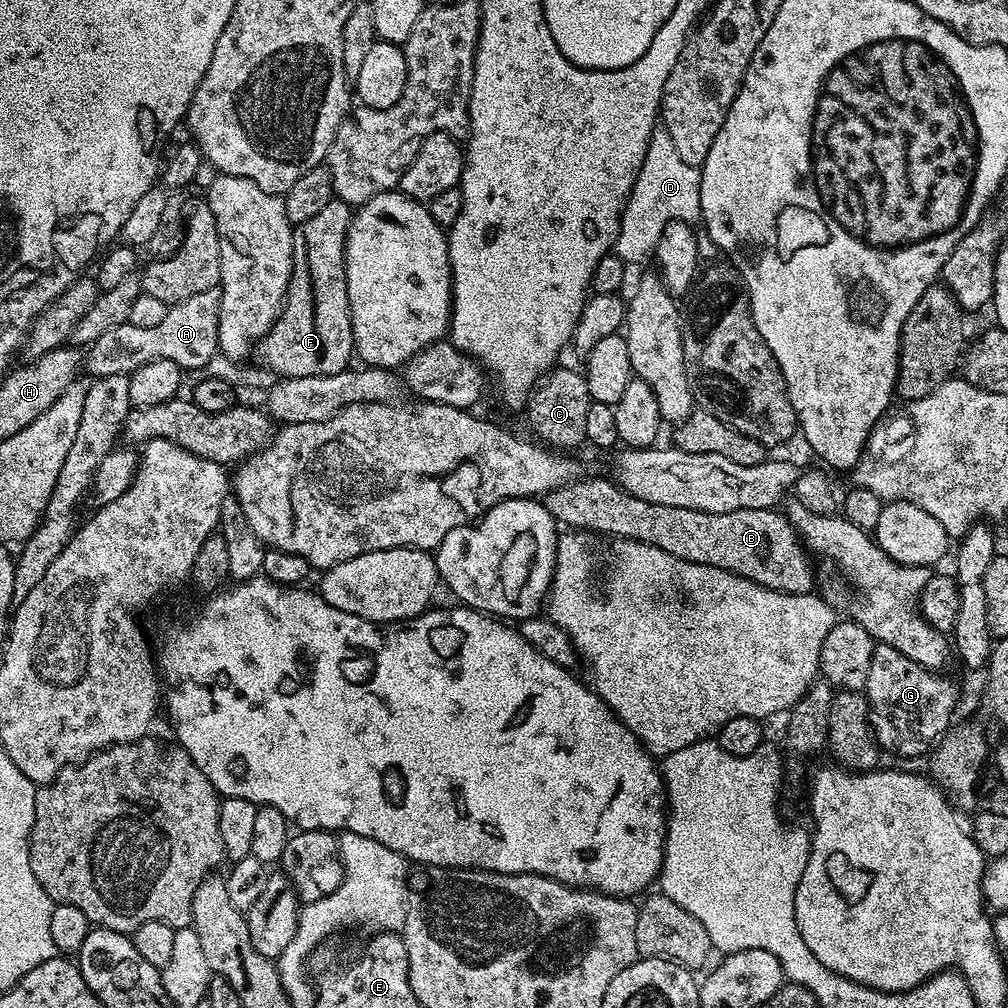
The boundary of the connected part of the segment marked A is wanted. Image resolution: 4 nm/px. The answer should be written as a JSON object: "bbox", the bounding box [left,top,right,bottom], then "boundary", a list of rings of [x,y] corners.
{"bbox":[86,289,220,377],"boundary":[[[220,289],[202,290],[194,298],[186,298],[180,304],[173,304],[168,309],[166,318],[158,326],[134,326],[123,324],[106,330],[102,338],[86,348],[86,372],[89,377],[122,374],[128,376],[137,372],[146,362],[169,360],[181,370],[204,368],[218,352],[218,318],[220,317]]]}

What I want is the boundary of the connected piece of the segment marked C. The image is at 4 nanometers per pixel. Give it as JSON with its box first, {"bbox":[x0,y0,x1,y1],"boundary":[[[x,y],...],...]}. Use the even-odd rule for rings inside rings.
{"bbox":[526,367,593,450],"boundary":[[[553,367],[533,388],[528,397],[526,413],[528,412],[528,424],[536,431],[539,441],[554,450],[572,450],[568,448],[576,448],[586,441],[586,414],[590,411],[593,398],[588,393],[583,371],[576,369],[575,372],[572,368],[560,367]]]}

